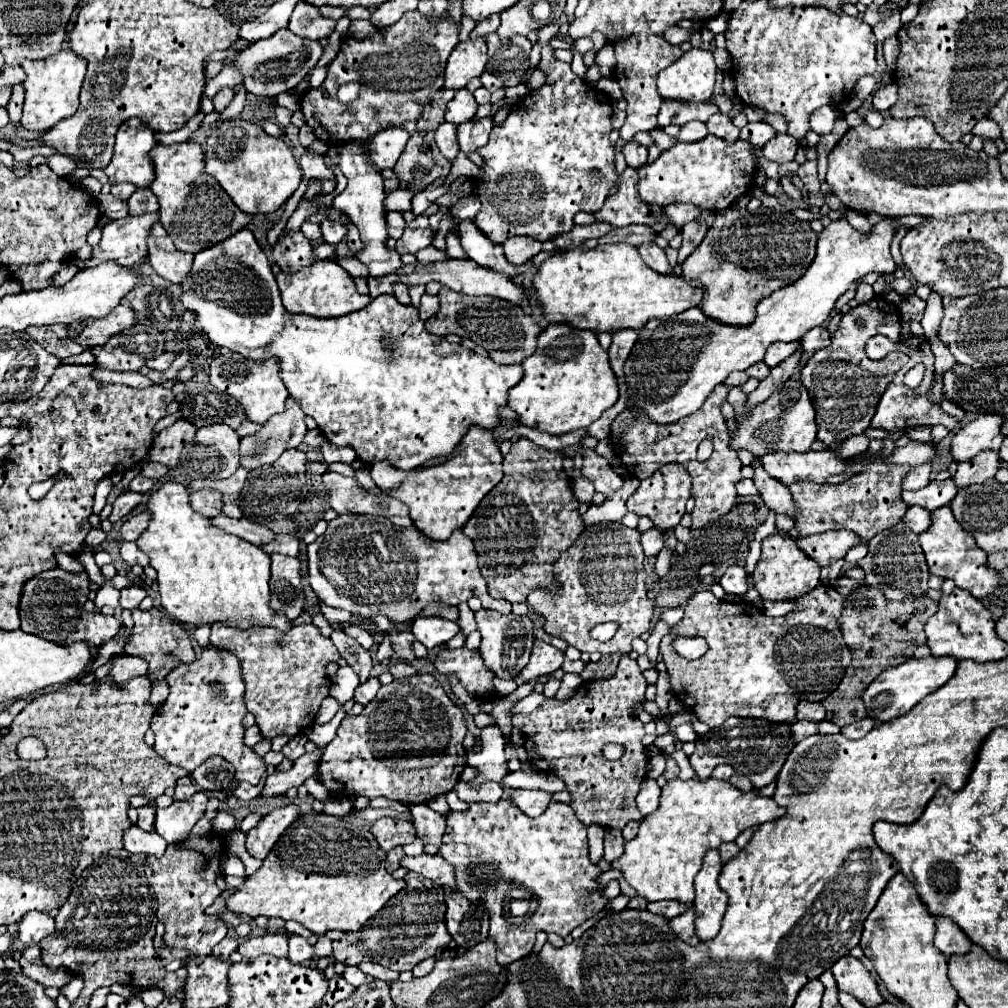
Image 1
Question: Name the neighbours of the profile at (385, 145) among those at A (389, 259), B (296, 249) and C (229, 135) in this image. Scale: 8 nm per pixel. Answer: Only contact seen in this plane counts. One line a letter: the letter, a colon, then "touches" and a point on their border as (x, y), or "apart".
A: touches (370, 161)
B: apart
C: apart

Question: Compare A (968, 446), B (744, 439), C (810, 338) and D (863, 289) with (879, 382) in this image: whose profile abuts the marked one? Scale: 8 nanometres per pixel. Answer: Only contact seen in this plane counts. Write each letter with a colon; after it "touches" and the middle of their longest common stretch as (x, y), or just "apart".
A: apart
B: touches (812, 405)
C: touches (824, 345)
D: touches (868, 300)

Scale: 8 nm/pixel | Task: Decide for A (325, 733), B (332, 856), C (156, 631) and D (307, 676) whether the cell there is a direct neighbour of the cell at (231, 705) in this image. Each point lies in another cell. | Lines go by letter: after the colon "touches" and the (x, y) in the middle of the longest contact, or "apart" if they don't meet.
A: apart
B: apart
C: touches (182, 662)
D: touches (241, 670)

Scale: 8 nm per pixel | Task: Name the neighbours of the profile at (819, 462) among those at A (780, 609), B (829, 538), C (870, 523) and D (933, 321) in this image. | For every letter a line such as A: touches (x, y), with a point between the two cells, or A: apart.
A: apart
B: apart
C: touches (832, 482)
D: apart

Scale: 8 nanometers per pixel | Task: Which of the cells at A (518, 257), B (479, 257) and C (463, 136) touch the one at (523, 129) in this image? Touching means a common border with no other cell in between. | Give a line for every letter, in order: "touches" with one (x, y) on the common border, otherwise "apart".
A: touches (523, 234)
B: touches (485, 233)
C: touches (487, 138)

